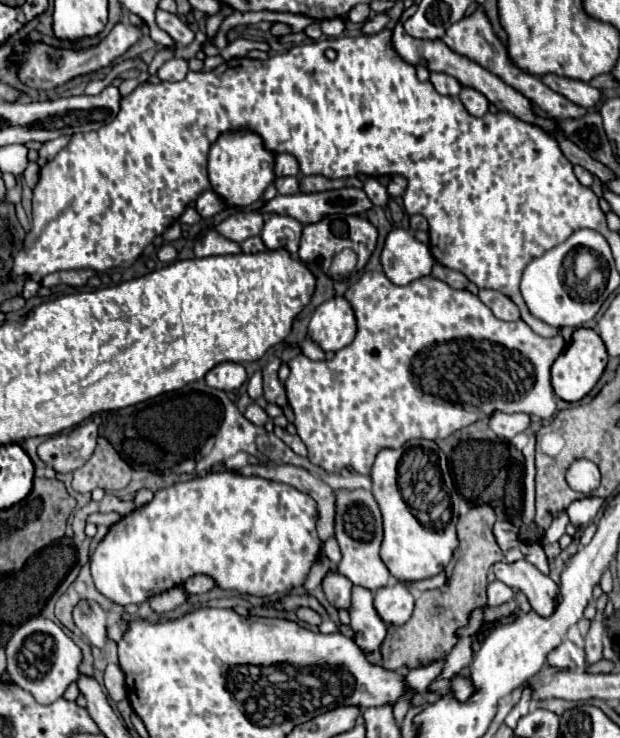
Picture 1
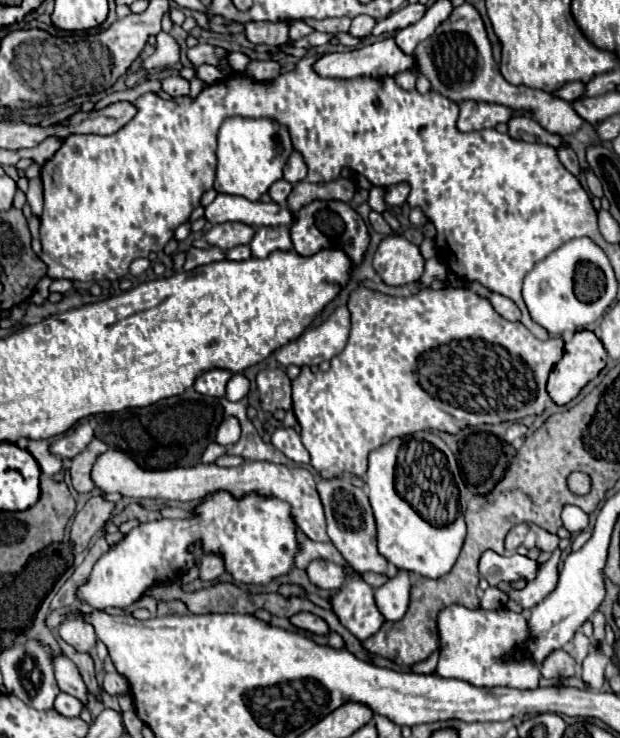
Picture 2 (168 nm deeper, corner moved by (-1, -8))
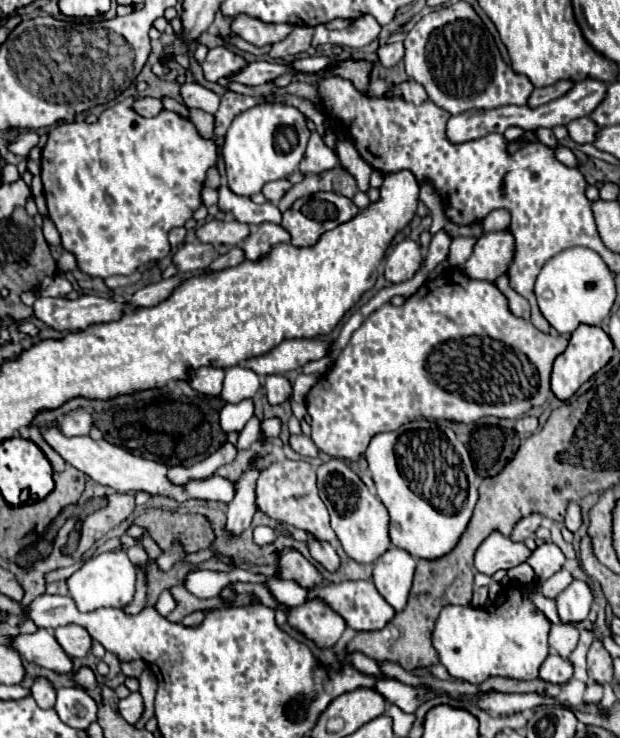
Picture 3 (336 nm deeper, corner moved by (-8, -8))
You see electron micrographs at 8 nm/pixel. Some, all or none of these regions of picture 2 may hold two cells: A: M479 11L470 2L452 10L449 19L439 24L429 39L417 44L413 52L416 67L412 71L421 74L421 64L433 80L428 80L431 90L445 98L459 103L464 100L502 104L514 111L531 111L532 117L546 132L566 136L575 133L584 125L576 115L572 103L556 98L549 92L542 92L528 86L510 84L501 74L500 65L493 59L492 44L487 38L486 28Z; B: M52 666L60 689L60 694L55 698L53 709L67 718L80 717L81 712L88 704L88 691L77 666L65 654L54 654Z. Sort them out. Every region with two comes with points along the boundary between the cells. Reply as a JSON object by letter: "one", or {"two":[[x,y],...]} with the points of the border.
{"A":"one","B":{"two":[[60,691],[66,691],[74,695],[85,705]]}}

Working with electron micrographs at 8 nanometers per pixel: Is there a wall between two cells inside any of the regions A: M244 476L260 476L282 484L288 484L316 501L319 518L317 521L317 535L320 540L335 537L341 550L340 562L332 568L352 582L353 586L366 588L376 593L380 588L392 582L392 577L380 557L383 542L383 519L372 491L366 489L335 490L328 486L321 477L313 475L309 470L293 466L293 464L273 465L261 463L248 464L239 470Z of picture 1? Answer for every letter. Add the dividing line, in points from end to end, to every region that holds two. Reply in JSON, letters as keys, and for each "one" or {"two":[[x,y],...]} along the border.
{"A":{"two":[[335,491],[335,514],[335,536]]}}

